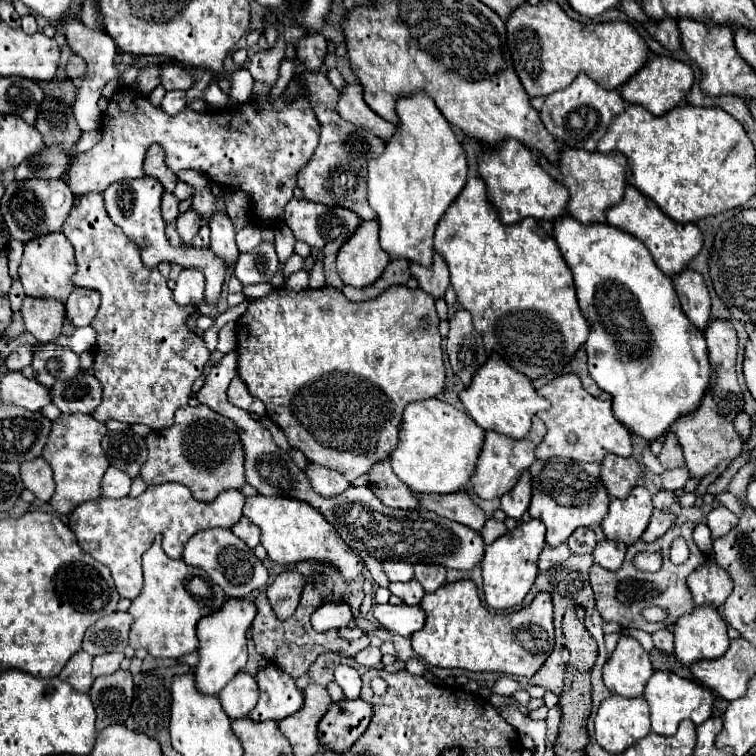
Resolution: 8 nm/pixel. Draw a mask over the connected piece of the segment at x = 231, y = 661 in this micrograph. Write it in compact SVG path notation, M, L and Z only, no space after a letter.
M228 600L218 612L204 616L198 622L198 664L194 666L192 674L196 680L198 692L212 696L218 694L220 688L238 674L248 660L248 648L246 648L246 630L252 624L256 616L256 606L246 600Z

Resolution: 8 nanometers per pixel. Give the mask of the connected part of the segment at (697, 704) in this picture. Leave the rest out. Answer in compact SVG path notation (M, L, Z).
M654 672L644 688L644 698L650 704L652 732L662 736L672 736L684 718L690 718L694 724L702 724L712 716L712 692L706 686L680 678L672 672Z

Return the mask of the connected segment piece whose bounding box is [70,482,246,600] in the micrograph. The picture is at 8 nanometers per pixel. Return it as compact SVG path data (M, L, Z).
M170 482L170 484L158 484L158 486L150 486L146 492L142 492L140 496L132 498L132 496L124 496L118 500L110 500L110 498L98 498L98 500L90 500L84 502L80 506L76 506L70 514L70 528L74 530L78 544L84 548L84 552L88 552L94 560L102 562L104 566L110 568L112 578L116 582L116 588L120 592L122 598L136 598L142 590L142 554L150 548L152 540L156 534L162 536L162 546L164 552L170 558L182 558L184 546L186 542L198 532L198 530L206 530L206 528L232 528L240 518L242 518L242 506L244 506L244 496L240 490L230 490L230 492L220 492L210 504L202 504L200 500L194 500L192 492L188 488L184 488L178 482Z

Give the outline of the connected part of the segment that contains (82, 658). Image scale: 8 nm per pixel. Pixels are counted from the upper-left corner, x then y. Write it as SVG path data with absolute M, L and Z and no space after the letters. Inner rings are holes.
M76 652L68 664L64 666L64 670L60 672L60 678L68 684L72 684L78 692L88 692L94 678L90 674L92 670L92 656L88 652Z

